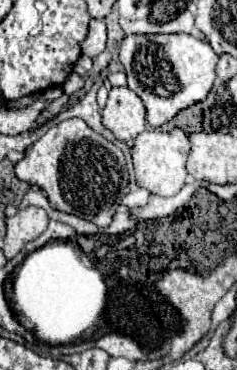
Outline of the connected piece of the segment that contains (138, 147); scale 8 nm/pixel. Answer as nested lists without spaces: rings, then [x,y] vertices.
[[[175,127],[171,131],[143,131],[131,147],[137,185],[161,197],[171,197],[179,193],[187,177],[187,171],[185,171],[187,155],[189,155],[189,139],[181,129]]]

